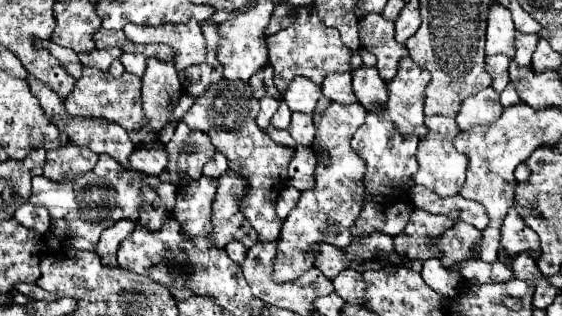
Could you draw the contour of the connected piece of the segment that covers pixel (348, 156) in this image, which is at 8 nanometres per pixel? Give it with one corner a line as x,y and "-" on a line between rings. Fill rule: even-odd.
333,101
329,109
323,115
313,115
315,119
315,139
313,147
317,151
317,169
315,169
315,187
313,191
303,191
299,203
293,207
293,211
287,215
283,229
281,229
281,241
277,241
277,259
275,259
275,281
291,281
297,279
303,271
307,271
313,263
313,255
307,255
311,245
315,243
331,243
337,247
347,247
351,243
351,227
359,219
359,213
363,209
365,201
365,187
363,187
363,173
365,163
355,157
355,151
351,149
349,141
357,127
365,123
367,111
359,103
337,103

